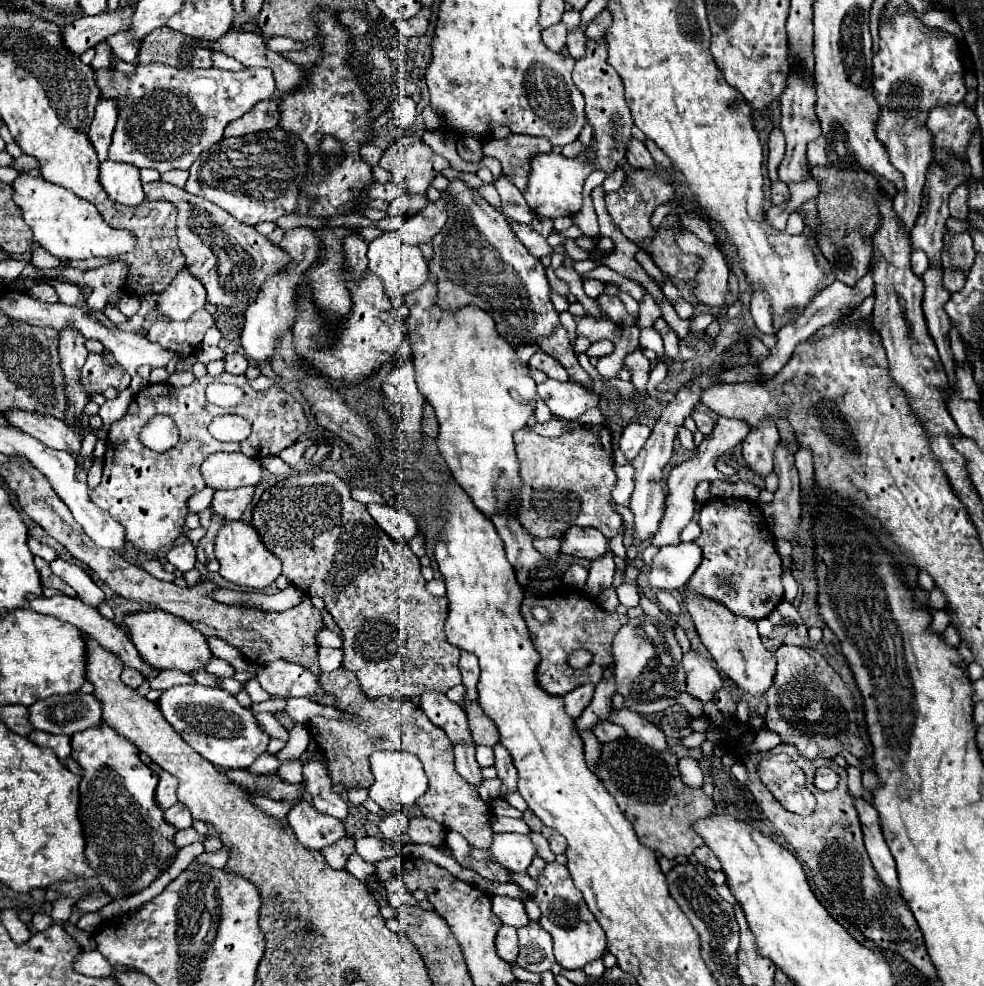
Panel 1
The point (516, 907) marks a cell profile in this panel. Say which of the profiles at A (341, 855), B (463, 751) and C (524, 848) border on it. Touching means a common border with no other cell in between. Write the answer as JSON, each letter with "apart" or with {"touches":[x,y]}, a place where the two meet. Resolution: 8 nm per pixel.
{"A":"apart","B":"apart","C":"apart"}

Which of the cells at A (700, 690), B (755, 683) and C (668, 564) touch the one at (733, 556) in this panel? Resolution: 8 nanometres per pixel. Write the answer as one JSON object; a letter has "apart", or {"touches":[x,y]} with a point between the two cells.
{"A":"apart","B":{"touches":[721,604]},"C":{"touches":[699,563]}}

